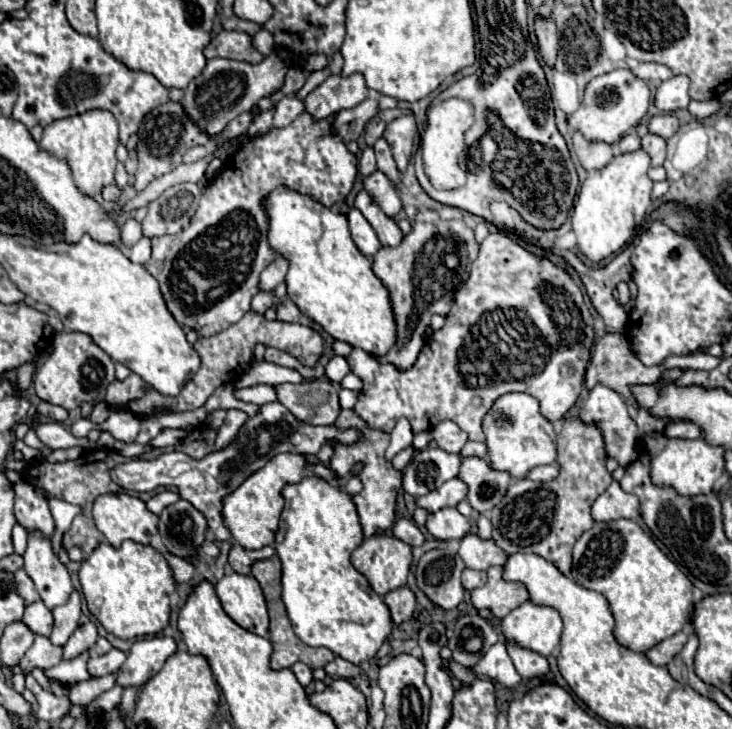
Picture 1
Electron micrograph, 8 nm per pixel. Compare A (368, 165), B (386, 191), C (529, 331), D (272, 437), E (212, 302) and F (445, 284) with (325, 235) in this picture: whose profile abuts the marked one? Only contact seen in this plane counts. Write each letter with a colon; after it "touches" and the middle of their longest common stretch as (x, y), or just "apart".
A: apart
B: apart
C: touches (363, 350)
D: apart
E: touches (295, 191)
F: touches (391, 309)

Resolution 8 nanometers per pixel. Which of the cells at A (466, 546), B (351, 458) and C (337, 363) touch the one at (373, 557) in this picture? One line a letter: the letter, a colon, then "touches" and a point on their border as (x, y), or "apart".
A: apart
B: touches (377, 534)
C: apart

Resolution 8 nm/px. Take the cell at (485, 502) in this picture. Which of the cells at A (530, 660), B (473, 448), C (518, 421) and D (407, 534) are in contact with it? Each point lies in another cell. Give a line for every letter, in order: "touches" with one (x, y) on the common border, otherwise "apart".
A: apart
B: touches (474, 455)
C: touches (497, 469)
D: apart

